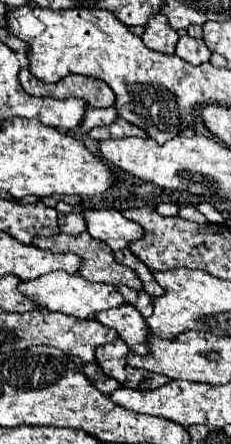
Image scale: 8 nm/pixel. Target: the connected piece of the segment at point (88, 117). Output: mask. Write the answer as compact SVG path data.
M111 106L111 108L89 108L87 112L85 112L85 116L83 116L83 122L81 122L81 126L79 126L79 130L85 134L85 132L89 132L91 128L95 128L95 126L105 126L105 124L111 124L113 120L117 118L117 110Z

